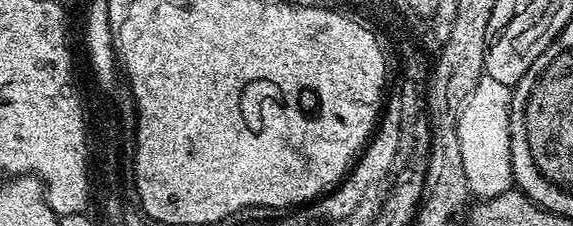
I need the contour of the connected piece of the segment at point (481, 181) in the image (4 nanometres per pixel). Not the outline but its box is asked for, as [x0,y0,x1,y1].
[459,78,513,200]

